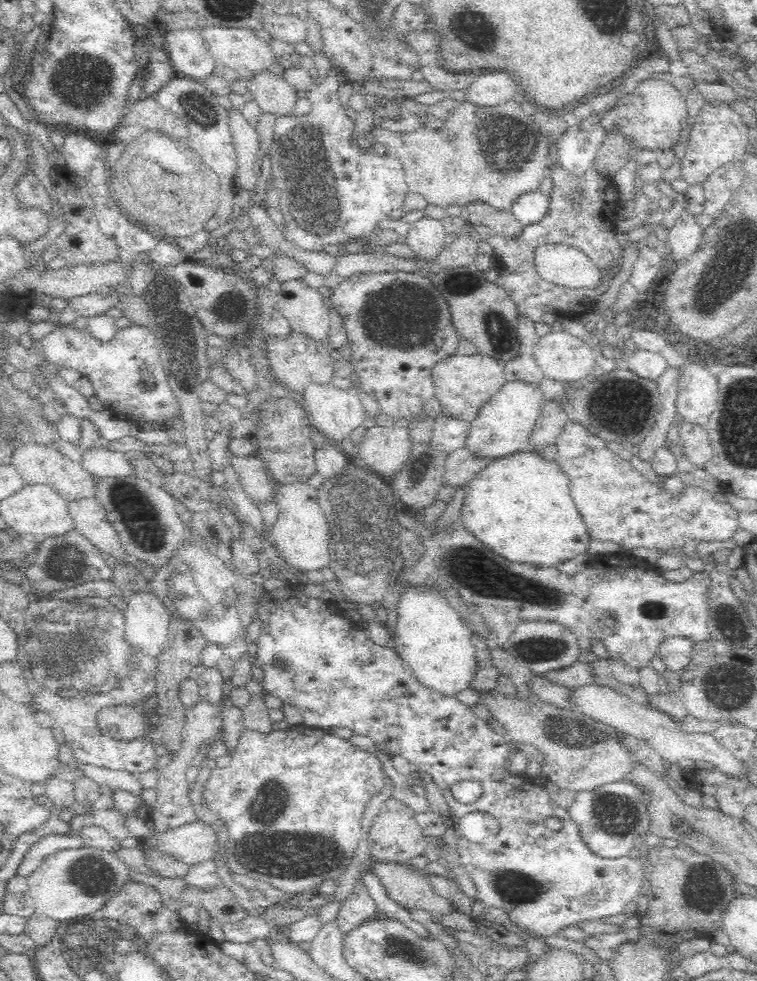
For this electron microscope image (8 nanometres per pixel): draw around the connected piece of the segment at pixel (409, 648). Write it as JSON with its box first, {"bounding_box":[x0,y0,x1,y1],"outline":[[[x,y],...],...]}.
{"bounding_box":[392,592,478,698],"outline":[[[414,592],[401,598],[397,606],[397,639],[392,642],[402,661],[409,667],[412,677],[425,689],[440,694],[442,698],[457,698],[457,694],[472,688],[478,674],[478,662],[473,646],[472,632],[458,614],[458,607],[450,598],[438,597],[436,593]]]}

